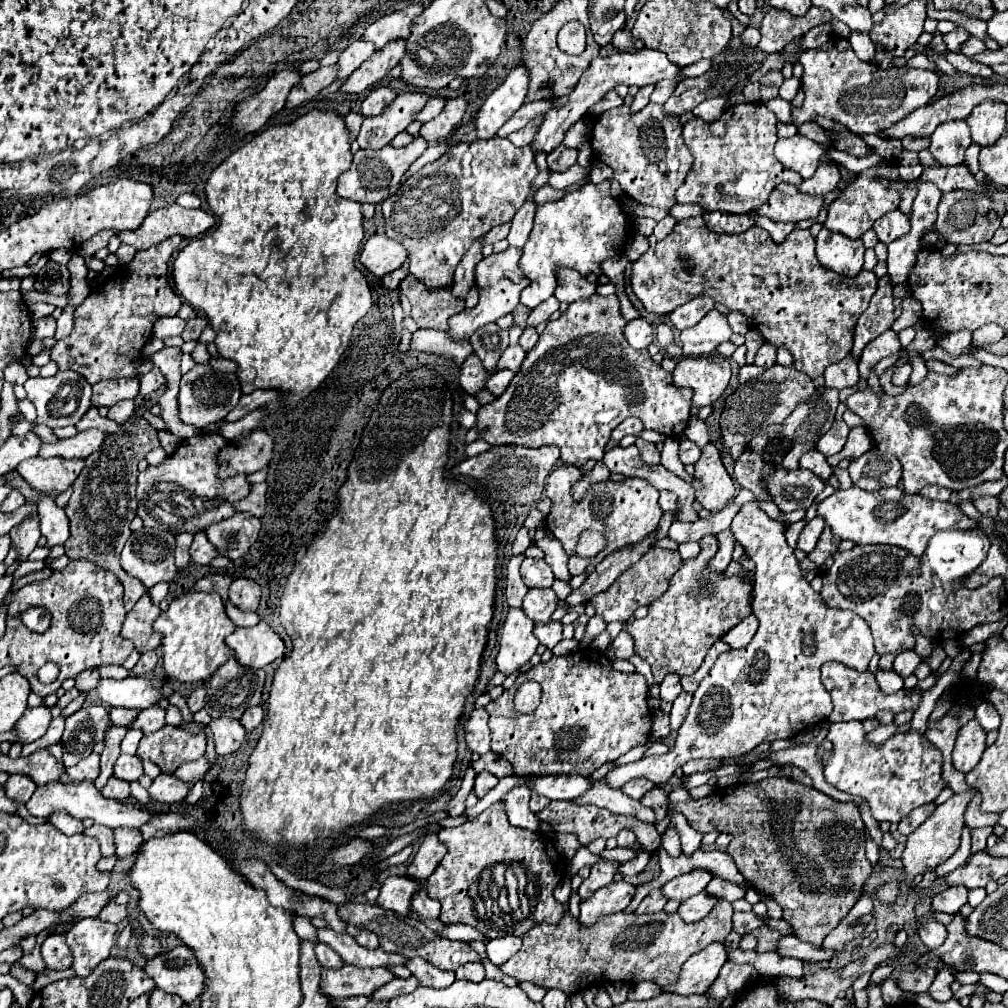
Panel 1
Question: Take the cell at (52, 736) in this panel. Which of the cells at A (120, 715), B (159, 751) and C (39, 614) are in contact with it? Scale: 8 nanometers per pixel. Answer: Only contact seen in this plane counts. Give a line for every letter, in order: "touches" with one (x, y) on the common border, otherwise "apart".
A: apart
B: apart
C: apart

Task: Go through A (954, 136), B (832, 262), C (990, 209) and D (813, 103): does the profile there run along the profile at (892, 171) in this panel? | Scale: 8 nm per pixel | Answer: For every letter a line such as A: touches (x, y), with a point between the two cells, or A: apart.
A: apart
B: touches (841, 233)
C: apart
D: apart

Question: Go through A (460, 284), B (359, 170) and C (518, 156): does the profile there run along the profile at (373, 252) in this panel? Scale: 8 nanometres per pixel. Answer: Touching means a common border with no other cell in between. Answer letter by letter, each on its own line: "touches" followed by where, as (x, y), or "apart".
A: apart
B: apart
C: touches (398, 242)

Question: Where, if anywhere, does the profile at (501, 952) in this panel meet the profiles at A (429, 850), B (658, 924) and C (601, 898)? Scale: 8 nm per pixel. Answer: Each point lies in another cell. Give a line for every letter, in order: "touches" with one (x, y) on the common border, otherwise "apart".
A: apart
B: touches (514, 953)
C: apart

